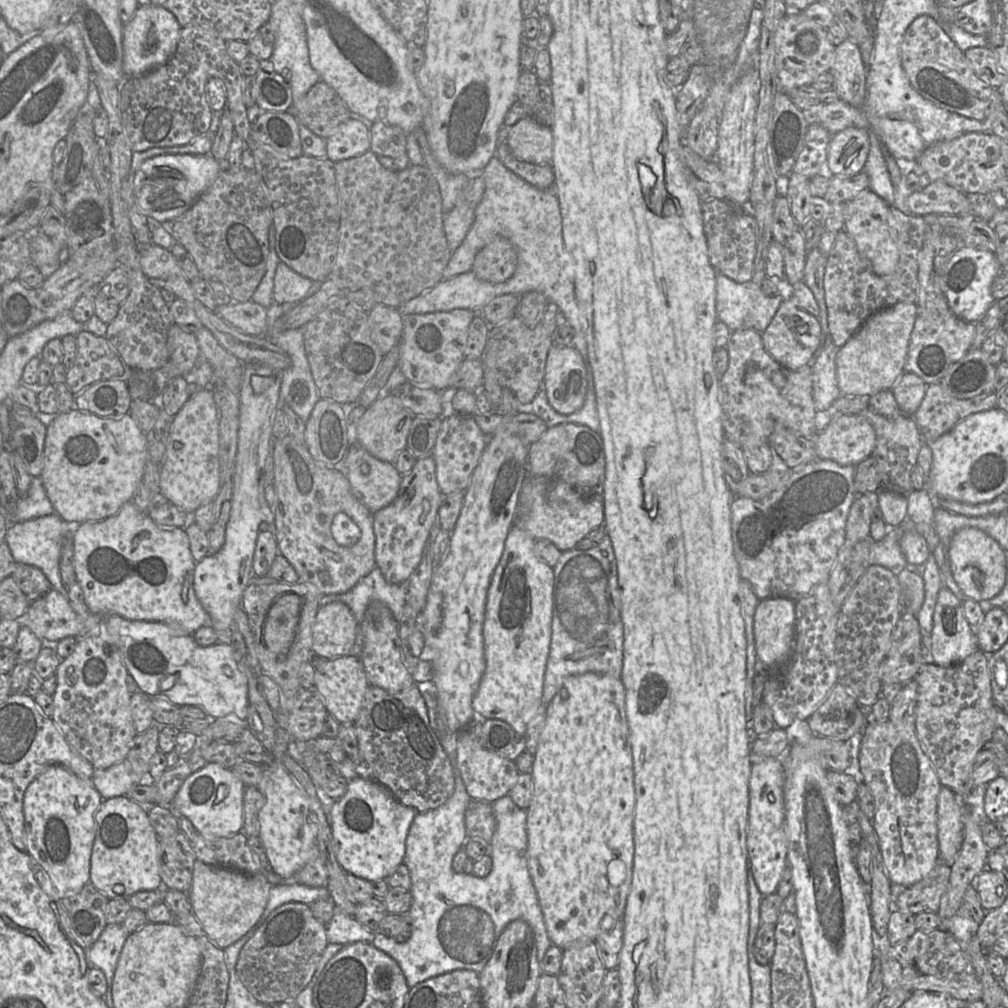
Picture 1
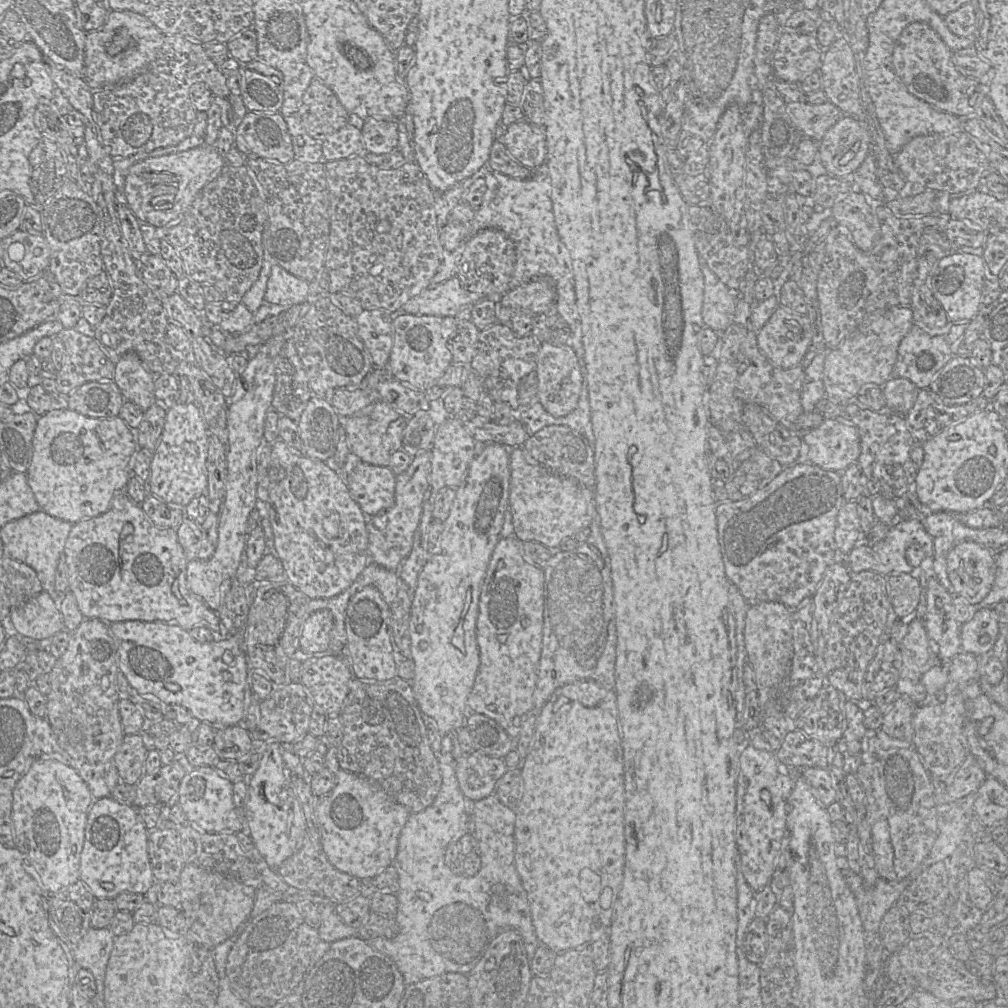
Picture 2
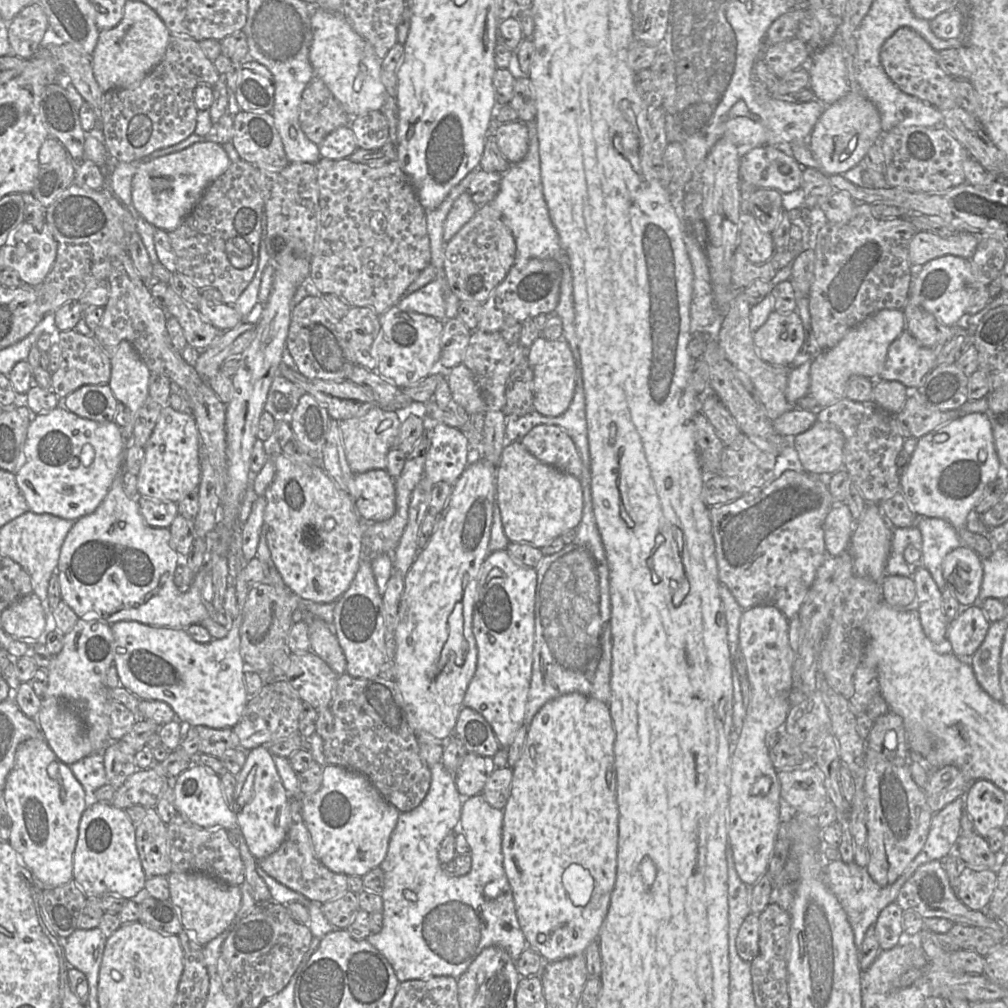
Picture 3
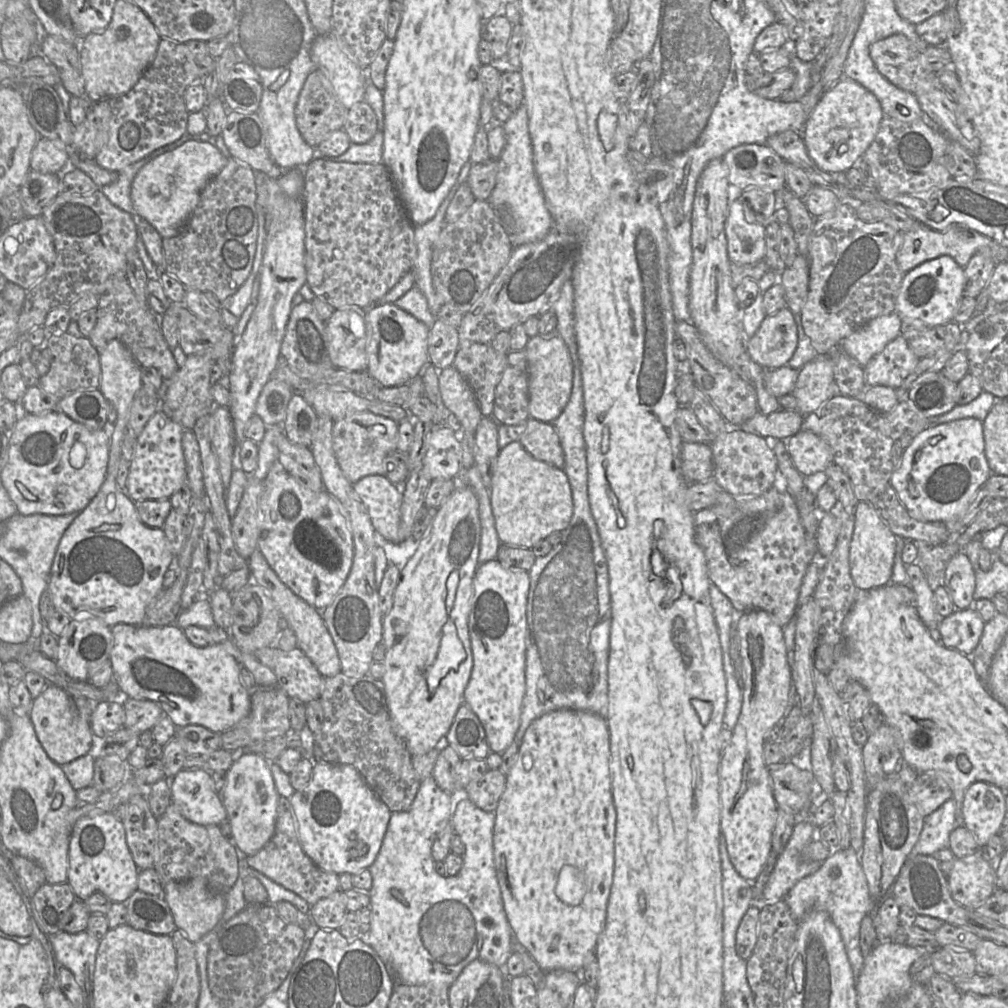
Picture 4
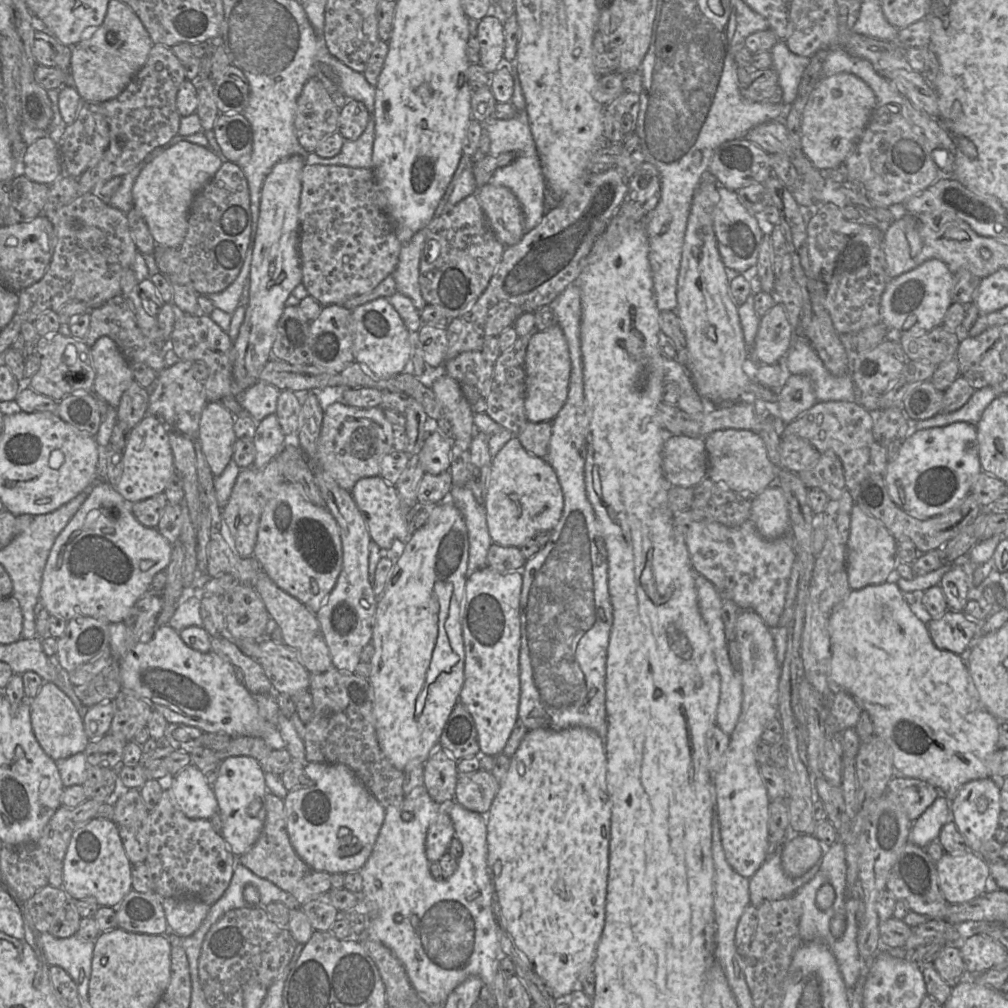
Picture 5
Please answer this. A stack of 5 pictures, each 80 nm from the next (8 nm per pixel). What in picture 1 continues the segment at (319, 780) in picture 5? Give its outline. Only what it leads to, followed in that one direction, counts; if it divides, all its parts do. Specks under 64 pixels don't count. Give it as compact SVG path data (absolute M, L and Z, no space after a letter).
M356 777L349 781L345 795L330 811L333 849L340 866L369 882L384 880L403 864L406 838L416 812L402 805L384 786Z

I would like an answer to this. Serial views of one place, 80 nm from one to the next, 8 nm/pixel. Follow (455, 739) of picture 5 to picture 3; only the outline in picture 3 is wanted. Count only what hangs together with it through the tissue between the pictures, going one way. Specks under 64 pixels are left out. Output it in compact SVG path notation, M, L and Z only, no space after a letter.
M462 707L454 733L464 745L468 753L483 757L493 757L501 746L489 723L476 711Z

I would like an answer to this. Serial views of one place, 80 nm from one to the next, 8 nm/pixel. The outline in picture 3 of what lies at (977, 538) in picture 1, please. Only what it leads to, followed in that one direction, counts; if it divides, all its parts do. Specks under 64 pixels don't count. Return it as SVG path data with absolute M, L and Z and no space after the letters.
M958 547L946 556L943 577L959 603L971 605L979 596L983 580L982 559L974 550Z

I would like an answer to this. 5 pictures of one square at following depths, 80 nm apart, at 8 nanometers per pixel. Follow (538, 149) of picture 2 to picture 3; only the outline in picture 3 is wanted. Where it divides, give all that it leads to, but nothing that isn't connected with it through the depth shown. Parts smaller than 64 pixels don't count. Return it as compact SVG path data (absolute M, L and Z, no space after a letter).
M512 121L500 124L494 136L499 150L510 162L521 161L528 151L529 135L526 123L522 121Z

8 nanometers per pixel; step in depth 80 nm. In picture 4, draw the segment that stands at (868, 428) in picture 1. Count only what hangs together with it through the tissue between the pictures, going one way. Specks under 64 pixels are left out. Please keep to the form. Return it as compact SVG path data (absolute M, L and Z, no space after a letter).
M800 431L786 440L789 455L802 475L824 472L834 463L829 444L811 431Z

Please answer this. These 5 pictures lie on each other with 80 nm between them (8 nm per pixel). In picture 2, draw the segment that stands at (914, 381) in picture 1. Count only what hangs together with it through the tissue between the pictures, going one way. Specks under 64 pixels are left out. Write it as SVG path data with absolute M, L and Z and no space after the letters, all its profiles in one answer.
M894 376L880 387L887 409L906 415L914 405L919 389L908 379Z

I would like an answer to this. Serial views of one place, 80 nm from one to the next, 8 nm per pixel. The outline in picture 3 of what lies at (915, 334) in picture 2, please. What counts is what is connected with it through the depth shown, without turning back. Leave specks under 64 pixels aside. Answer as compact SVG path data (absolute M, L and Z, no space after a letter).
M903 331L889 346L885 365L877 380L893 380L917 389L936 367L938 349L923 346Z

